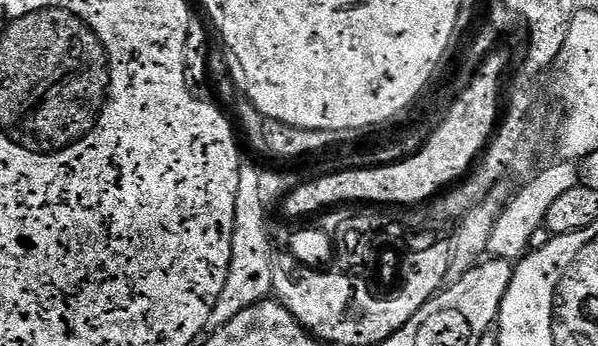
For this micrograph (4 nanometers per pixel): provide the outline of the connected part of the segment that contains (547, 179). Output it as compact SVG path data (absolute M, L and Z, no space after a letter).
M566 160L557 162L550 167L545 166L541 168L534 180L521 186L508 204L506 204L495 223L492 235L488 241L487 254L491 258L503 260L514 259L513 261L523 258L527 249L531 246L534 231L543 228L546 212L550 211L551 204L563 192L573 190L574 187L580 184L579 166L575 162Z

